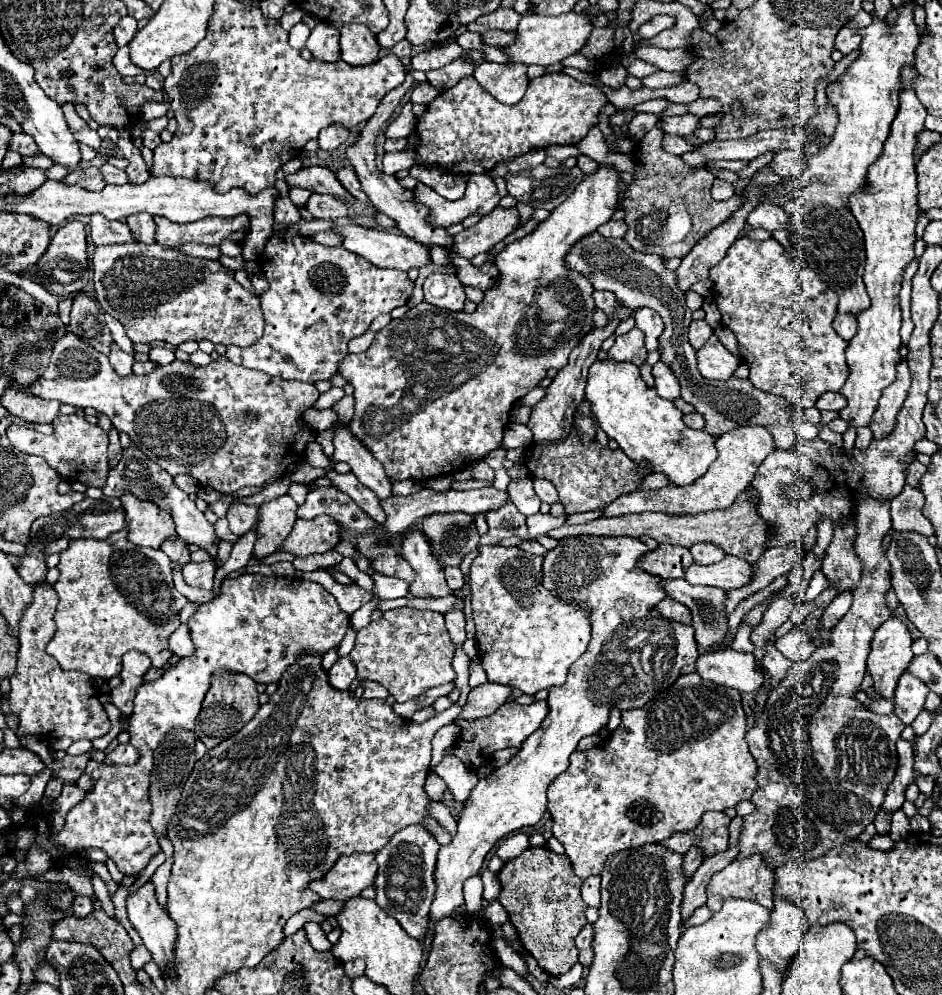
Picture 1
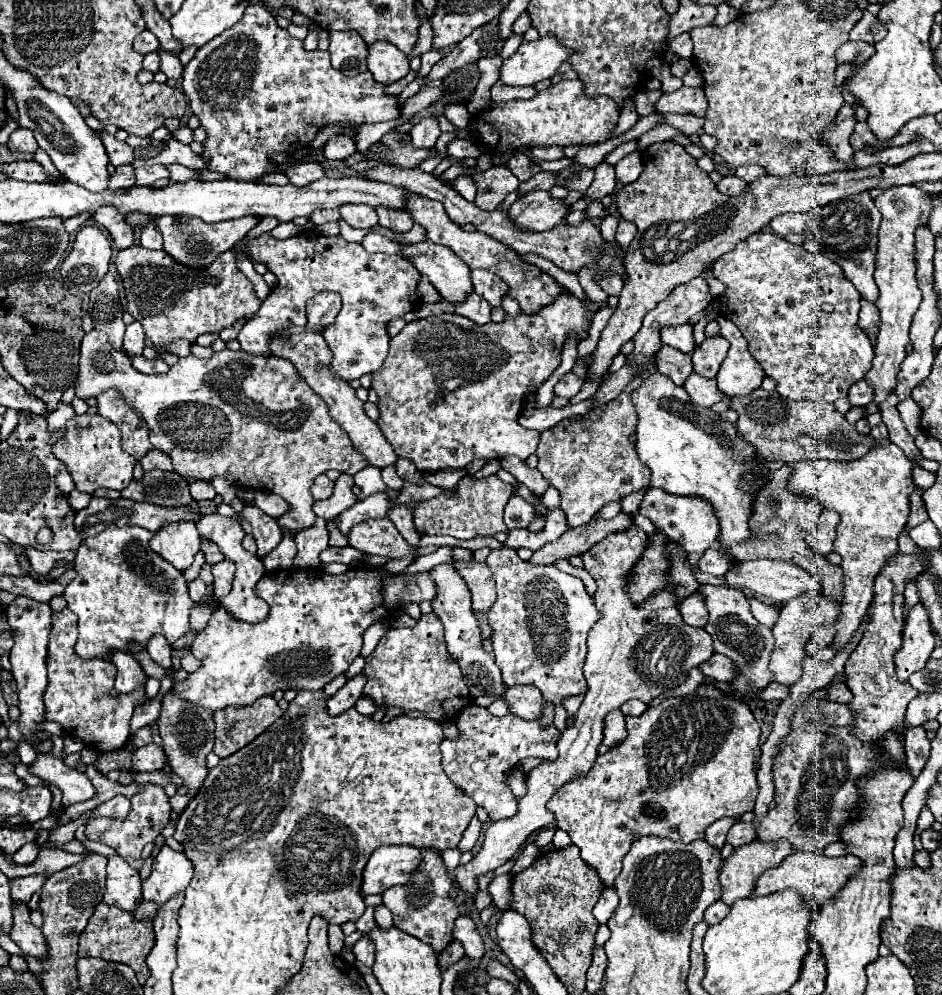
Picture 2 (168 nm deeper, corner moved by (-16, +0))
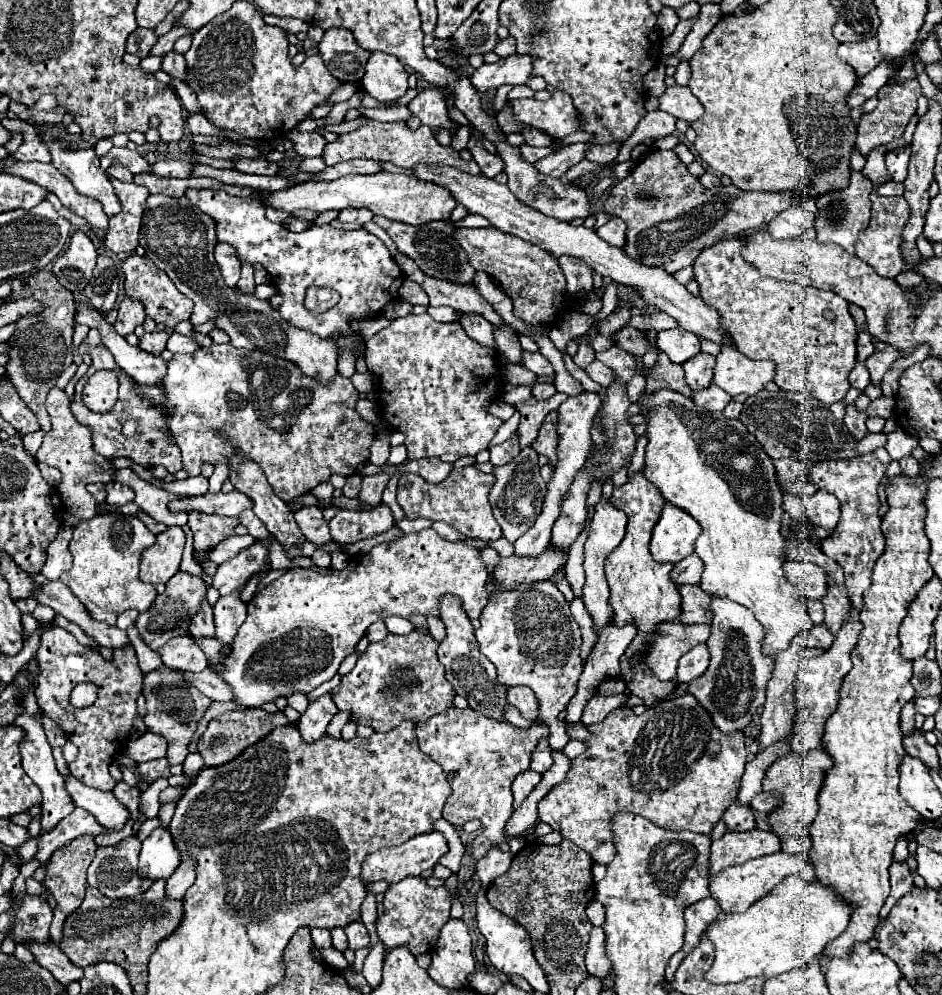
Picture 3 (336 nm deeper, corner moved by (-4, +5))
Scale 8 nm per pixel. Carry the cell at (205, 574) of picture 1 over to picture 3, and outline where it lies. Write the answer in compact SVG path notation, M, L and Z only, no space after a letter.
M254 542L250 548L246 548L238 556L218 566L216 574L212 576L212 586L220 592L220 596L232 590L242 590L252 574L260 570L270 570L266 558L268 558L268 550L262 544Z

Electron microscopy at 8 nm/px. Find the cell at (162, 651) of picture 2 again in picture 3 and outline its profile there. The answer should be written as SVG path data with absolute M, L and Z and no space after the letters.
M178 572L166 586L166 592L160 594L156 598L156 604L152 608L152 612L144 612L136 618L136 628L138 632L142 634L142 640L146 642L146 646L150 650L158 650L162 648L170 638L174 636L180 636L180 634L186 634L188 630L188 622L190 622L190 616L192 612L196 612L196 608L200 606L200 600L204 598L206 594L206 586L202 582L202 578L198 576L192 576L192 574L184 574L184 572Z

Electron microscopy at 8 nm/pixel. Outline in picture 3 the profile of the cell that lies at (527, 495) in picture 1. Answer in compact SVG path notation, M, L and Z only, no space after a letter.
M504 442L504 444L500 444L500 446L492 446L492 448L490 448L490 462L492 462L494 466L506 466L506 464L510 464L510 462L514 460L514 456L518 456L518 454L520 454L518 442L516 442L516 444Z

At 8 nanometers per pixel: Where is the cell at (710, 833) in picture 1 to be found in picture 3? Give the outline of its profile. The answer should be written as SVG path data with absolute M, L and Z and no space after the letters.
M736 802L724 812L722 820L730 832L750 832L756 828L754 812L750 806L738 806Z

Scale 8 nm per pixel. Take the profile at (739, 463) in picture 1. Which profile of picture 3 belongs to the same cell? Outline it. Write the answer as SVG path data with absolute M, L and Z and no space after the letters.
M666 502L652 530L650 552L662 562L676 564L676 550L694 550L700 532L700 524L688 512Z

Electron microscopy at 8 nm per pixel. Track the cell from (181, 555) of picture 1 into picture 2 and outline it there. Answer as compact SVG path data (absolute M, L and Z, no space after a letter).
M210 565L202 567L200 577L188 585L188 593L196 605L200 605L208 597L212 597L212 569L210 569Z

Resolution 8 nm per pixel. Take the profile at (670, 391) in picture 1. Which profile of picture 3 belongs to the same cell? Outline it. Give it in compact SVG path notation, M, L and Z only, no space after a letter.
M710 384L708 388L704 390L694 390L692 392L692 400L702 406L702 408L708 408L708 410L722 410L732 398L722 390L722 388L716 388L714 384Z

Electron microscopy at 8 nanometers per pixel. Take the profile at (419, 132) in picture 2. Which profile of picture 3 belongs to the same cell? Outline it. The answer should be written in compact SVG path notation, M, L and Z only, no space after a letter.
M426 88L426 90L422 90L408 104L408 108L410 108L410 112L416 118L420 118L420 122L424 126L430 126L430 128L442 126L446 130L458 130L460 128L460 124L448 116L444 92L440 92L438 88Z

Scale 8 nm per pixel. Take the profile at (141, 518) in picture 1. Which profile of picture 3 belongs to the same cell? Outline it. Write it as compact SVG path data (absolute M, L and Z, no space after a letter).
M170 526L156 534L156 542L142 552L140 580L148 584L166 584L178 572L184 544L186 536L180 526Z

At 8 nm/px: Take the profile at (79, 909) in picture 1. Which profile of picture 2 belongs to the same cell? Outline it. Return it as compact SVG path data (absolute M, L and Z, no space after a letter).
M120 855L108 859L104 903L116 905L124 911L134 911L142 901L142 879L138 869L132 869Z

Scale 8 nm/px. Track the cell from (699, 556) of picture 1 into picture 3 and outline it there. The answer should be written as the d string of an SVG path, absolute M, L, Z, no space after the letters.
M690 554L688 558L684 558L682 562L678 562L672 570L672 580L682 586L682 584L700 584L700 578L702 578L702 570L704 570L704 564L700 560L700 556L696 554Z

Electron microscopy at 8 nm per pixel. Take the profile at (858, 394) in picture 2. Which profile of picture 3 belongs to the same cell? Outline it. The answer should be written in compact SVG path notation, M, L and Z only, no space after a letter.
M858 362L858 364L854 366L854 370L850 372L848 380L850 380L850 386L852 386L852 388L856 388L856 390L864 390L864 388L870 384L868 368L864 366L864 362Z

